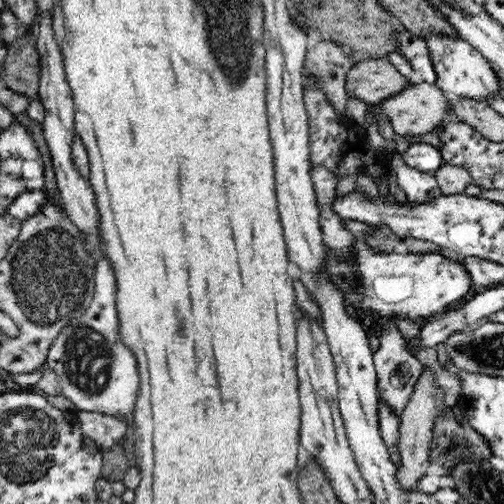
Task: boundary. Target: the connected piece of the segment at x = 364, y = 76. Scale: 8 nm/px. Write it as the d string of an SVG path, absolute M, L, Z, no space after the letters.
M386 57L357 62L345 78L345 91L350 98L360 98L369 106L390 98L412 85Z

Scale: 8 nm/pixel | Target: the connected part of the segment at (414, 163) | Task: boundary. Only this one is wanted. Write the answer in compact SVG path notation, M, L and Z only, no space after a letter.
M411 143L404 145L400 151L402 161L412 169L433 174L445 164L441 151L429 143Z

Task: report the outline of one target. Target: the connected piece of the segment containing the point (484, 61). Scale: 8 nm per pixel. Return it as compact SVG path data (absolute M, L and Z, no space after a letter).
M426 36L423 38L427 44L434 70L436 71L435 85L440 87L446 96L452 99L464 98L476 101L488 100L492 96L502 94L500 78L497 77L496 71L493 70L492 63L485 55L480 54L469 42L458 37L446 36Z

